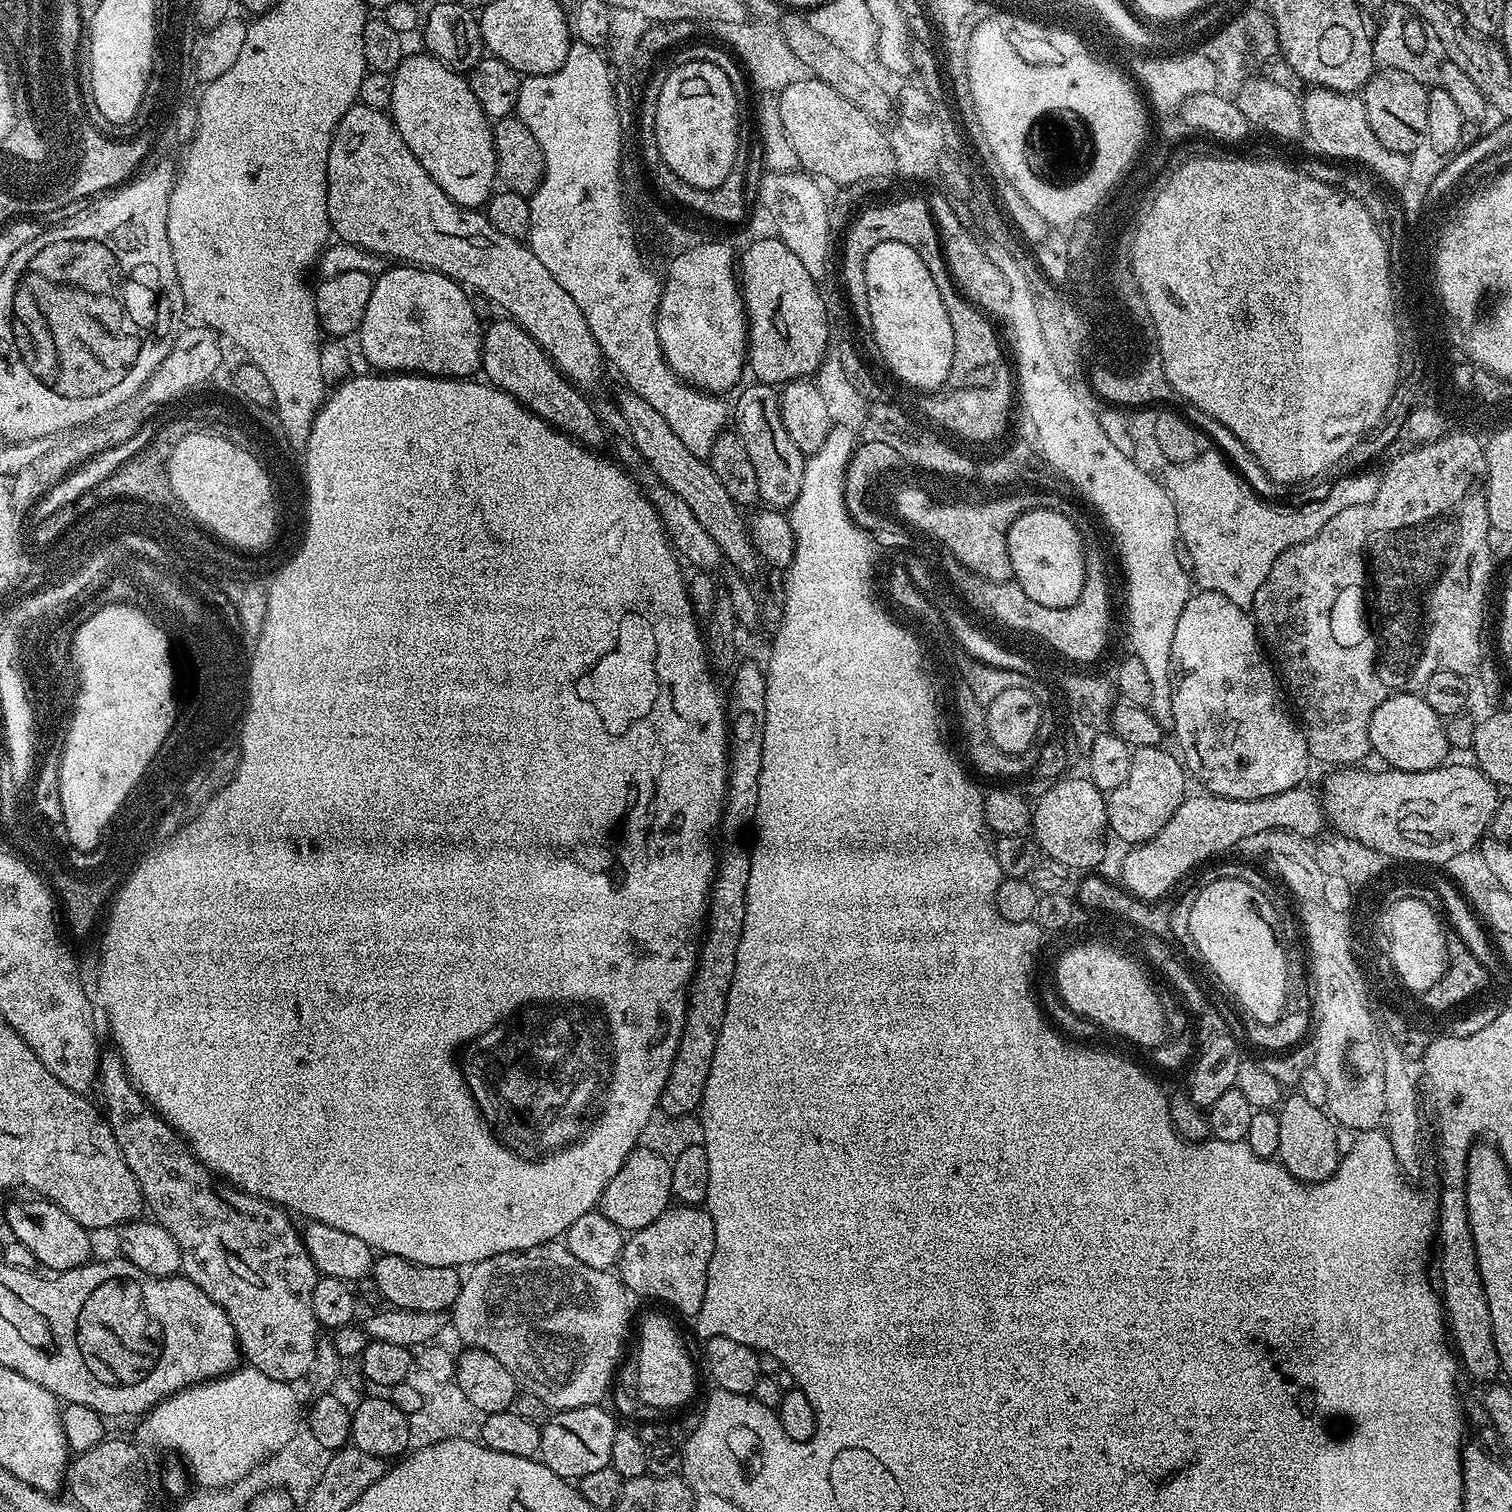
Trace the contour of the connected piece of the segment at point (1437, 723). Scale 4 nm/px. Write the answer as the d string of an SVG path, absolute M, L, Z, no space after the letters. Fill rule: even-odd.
M1397 692L1386 698L1370 718L1372 752L1398 772L1421 772L1441 767L1449 759L1450 749L1444 733L1445 721L1425 702L1423 695Z

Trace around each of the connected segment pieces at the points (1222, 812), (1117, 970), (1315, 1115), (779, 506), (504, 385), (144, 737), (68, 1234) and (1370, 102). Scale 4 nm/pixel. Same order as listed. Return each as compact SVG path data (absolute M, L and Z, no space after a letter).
M1299 786L1272 797L1253 800L1235 800L1211 794L1189 795L1154 838L1127 849L1128 853L1120 864L1119 883L1137 900L1160 902L1195 864L1203 865L1219 857L1216 856L1219 852L1234 847L1236 840L1243 836L1255 837L1265 830L1293 832L1301 838L1318 835L1326 828L1324 806L1321 797L1306 787Z
M1077 943L1070 950L1069 956L1063 957L1054 965L1054 972L1056 972L1056 988L1070 1011L1077 1012L1078 1015L1085 1016L1086 1019L1093 1020L1094 1023L1101 1024L1102 1027L1109 1028L1110 1031L1117 1032L1118 1035L1125 1036L1136 1044L1141 1044L1146 1050L1152 1050L1165 1041L1166 1029L1160 1005L1160 992L1152 989L1143 967L1133 969L1132 964L1127 964L1121 956L1109 954L1104 948L1084 948Z
M1298 1094L1285 1095L1278 1108L1278 1131L1276 1156L1291 1176L1305 1184L1321 1184L1336 1173L1342 1147L1340 1148L1340 1140L1336 1137L1337 1125L1325 1109L1313 1106Z
M752 382L749 388L739 389L740 397L734 404L734 432L743 439L750 463L757 474L759 499L767 507L777 510L791 509L802 490L804 453L794 446L794 438L786 434L786 422L780 409L780 392L773 385Z
M511 318L496 320L485 327L480 346L480 368L487 383L508 392L523 408L529 408L538 418L552 424L559 432L566 433L586 448L603 449L604 424L592 409L585 393L561 372L548 352L526 334L521 324Z
M109 603L93 611L86 622L82 622L77 632L72 633L72 649L76 652L78 662L75 675L80 678L80 689L76 692L76 705L72 708L72 721L68 724L68 733L62 736L63 748L58 753L58 767L62 770L62 795L64 809L67 811L68 827L72 839L86 848L96 844L97 835L102 834L101 825L109 820L110 810L118 802L120 796L124 796L127 788L130 788L130 774L138 772L140 764L148 764L148 748L157 748L166 742L167 734L176 724L177 714L172 710L172 704L178 699L176 688L172 685L172 652L170 649L169 633L155 624L149 613L136 608L128 603Z
M28 1198L32 1200L16 1200L4 1216L8 1219L8 1228L11 1239L22 1242L22 1246L28 1247L30 1254L34 1254L37 1265L41 1269L52 1274L59 1274L66 1270L80 1268L93 1259L92 1236L89 1229L82 1227L66 1210L62 1210L57 1204L43 1198Z
M1381 67L1373 71L1372 77L1364 84L1362 99L1366 106L1366 122L1370 122L1370 130L1374 130L1374 138L1382 142L1395 152L1412 154L1419 144L1423 145L1426 140L1426 102L1428 101L1429 89L1424 88L1420 80L1415 80L1410 73L1404 72L1403 67Z

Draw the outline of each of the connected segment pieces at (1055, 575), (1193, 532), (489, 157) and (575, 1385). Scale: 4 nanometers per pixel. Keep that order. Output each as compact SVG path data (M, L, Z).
M1029 508L1008 531L1008 553L1015 583L1026 590L1026 598L1051 608L1069 608L1082 594L1086 561L1085 541L1080 541L1078 524L1062 513L1046 508Z
M1201 451L1190 462L1168 464L1164 476L1162 475L1162 483L1170 494L1170 502L1174 502L1180 544L1190 565L1191 579L1195 583L1197 580L1203 591L1222 594L1245 610L1251 609L1254 594L1258 594L1258 586L1266 582L1266 574L1270 574L1274 562L1285 550L1314 538L1314 534L1318 534L1318 530L1322 530L1322 526L1326 526L1326 522L1330 522L1334 514L1346 510L1346 506L1366 506L1374 502L1380 489L1377 477L1348 474L1343 477L1345 480L1338 481L1333 488L1329 487L1325 495L1308 502L1312 504L1304 504L1301 508L1271 508L1268 505L1271 503L1257 496L1219 451L1211 451Z
M427 54L405 55L392 76L392 123L426 174L464 208L483 209L498 184L492 124L461 73Z
M559 1239L551 1240L538 1246L530 1246L521 1252L507 1252L498 1254L494 1258L486 1258L482 1262L471 1265L469 1276L463 1277L458 1298L452 1303L450 1309L450 1324L456 1327L456 1332L460 1335L461 1345L486 1350L486 1354L494 1354L506 1370L515 1378L517 1385L525 1393L537 1395L538 1398L546 1402L552 1410L562 1408L581 1408L591 1404L600 1404L603 1396L609 1395L610 1389L614 1384L614 1377L617 1375L618 1368L616 1363L620 1360L620 1355L624 1352L624 1339L628 1336L628 1299L629 1293L626 1291L619 1275L611 1271L594 1269L574 1258L564 1242Z

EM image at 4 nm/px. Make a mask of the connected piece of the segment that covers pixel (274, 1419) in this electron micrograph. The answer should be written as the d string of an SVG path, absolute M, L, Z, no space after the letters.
M240 1366L226 1376L191 1385L161 1400L142 1423L152 1432L154 1445L179 1453L197 1485L230 1480L238 1470L248 1478L260 1463L282 1450L302 1422L300 1400L292 1388L287 1380L266 1378L256 1368Z

